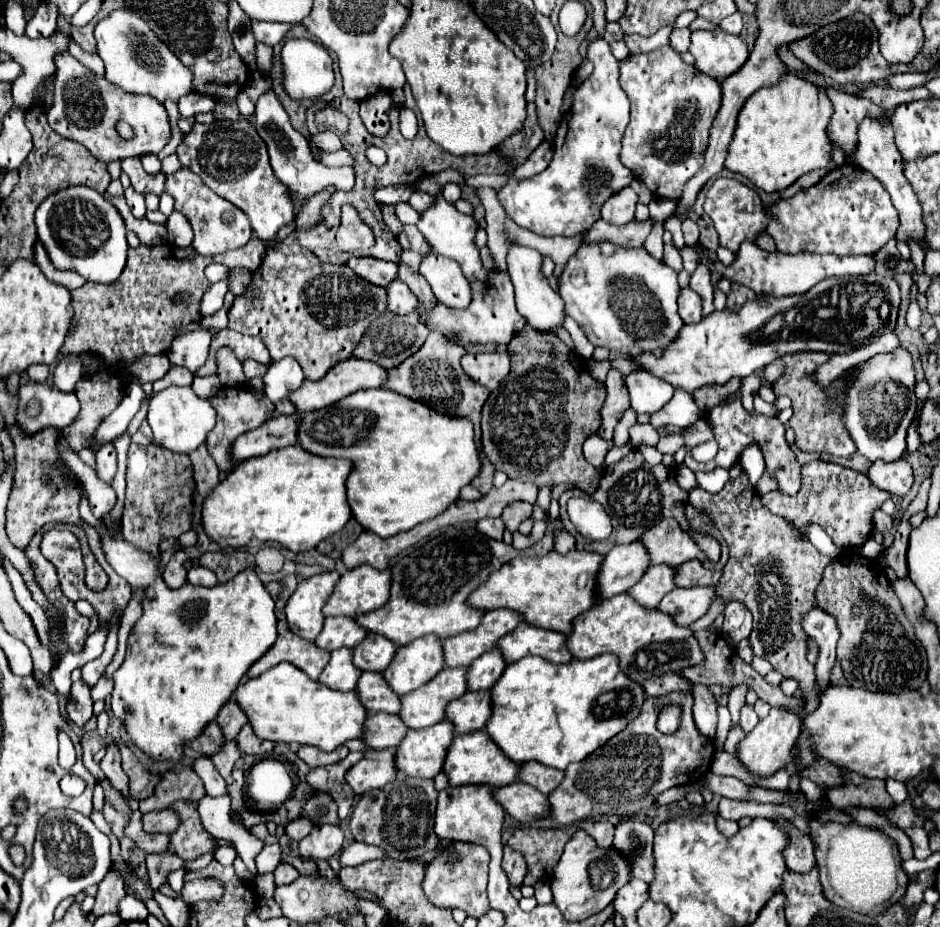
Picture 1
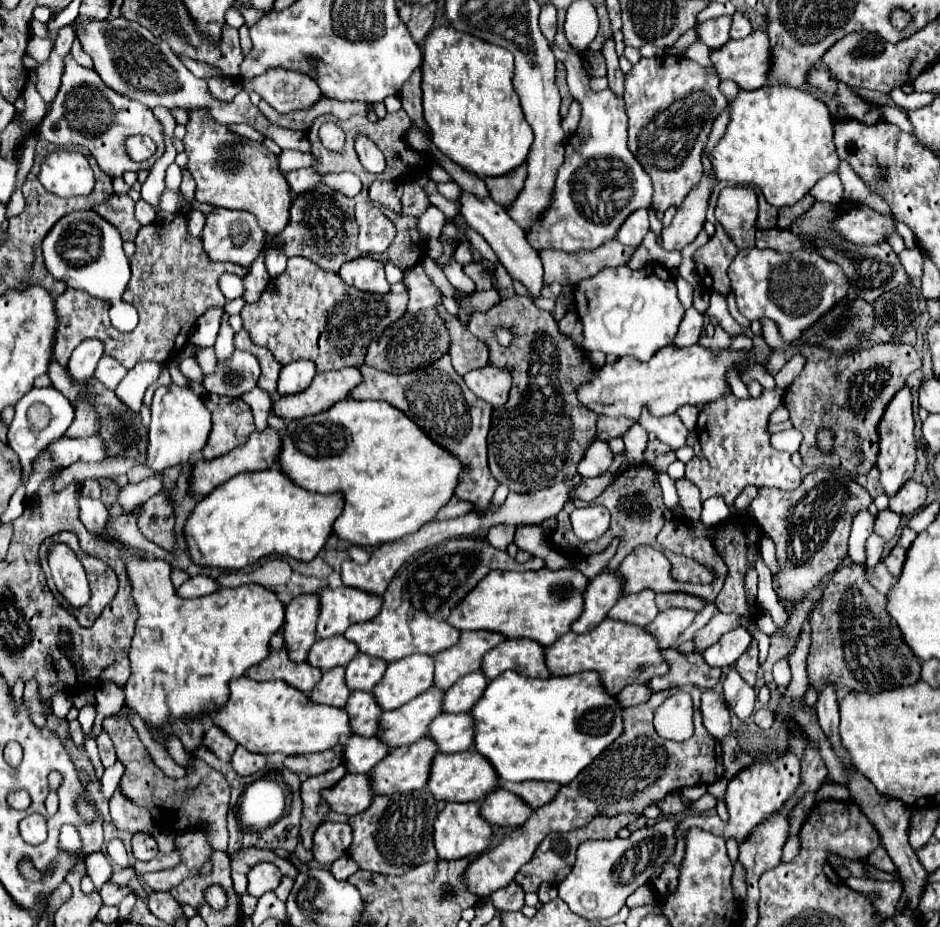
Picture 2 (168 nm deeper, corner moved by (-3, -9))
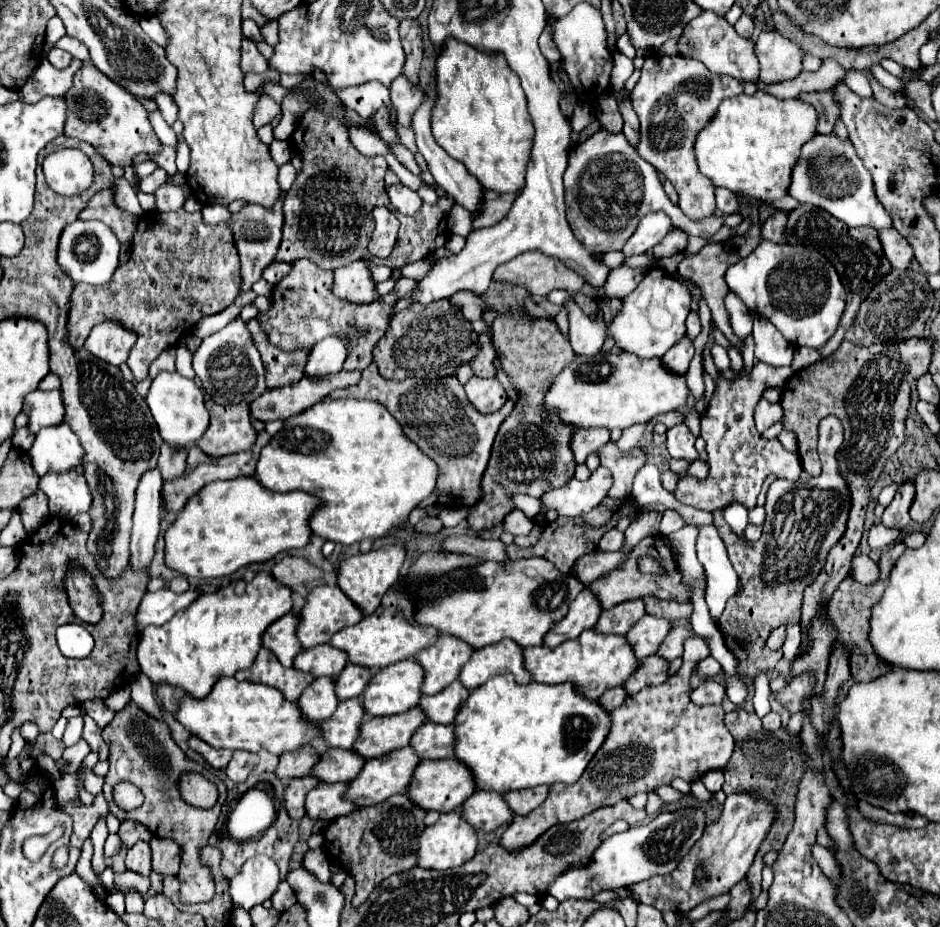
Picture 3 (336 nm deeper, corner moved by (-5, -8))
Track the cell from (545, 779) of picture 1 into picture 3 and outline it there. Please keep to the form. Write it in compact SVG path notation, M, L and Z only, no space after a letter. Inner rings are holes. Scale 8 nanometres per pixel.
M536 786L536 790L514 790L512 794L504 794L504 798L516 816L524 816L538 808L548 798L548 792L548 786Z

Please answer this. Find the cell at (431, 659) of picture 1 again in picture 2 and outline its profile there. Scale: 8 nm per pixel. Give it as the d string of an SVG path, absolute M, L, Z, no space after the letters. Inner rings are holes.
M410 655L388 665L386 675L372 695L384 711L392 711L412 701L434 683L434 659L430 655Z

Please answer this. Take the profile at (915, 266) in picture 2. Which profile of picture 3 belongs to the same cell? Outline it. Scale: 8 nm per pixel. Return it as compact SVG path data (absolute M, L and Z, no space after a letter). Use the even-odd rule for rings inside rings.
M890 228L890 230L880 230L880 242L884 248L886 258L890 260L892 268L896 270L904 270L910 266L914 254L912 254L912 246L908 246L906 238L898 234L898 230Z

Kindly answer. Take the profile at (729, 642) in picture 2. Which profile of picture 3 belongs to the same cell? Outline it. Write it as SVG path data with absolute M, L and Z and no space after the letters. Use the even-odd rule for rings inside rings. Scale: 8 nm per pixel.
M712 656L704 658L704 660L698 664L698 672L704 674L704 676L714 676L718 670L720 670L720 664L718 664Z

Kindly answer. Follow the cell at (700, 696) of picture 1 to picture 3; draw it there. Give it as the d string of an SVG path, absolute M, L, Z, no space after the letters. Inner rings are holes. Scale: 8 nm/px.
M706 680L698 688L692 690L690 698L696 704L722 704L722 700L724 700L724 686L714 682L714 680Z

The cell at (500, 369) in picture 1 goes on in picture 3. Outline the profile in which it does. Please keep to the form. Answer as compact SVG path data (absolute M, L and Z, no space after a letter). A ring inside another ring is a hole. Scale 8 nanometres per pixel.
M472 376L466 382L466 396L468 400L476 406L478 412L486 414L486 412L496 412L498 408L504 406L504 402L508 400L508 394L504 390L504 386L498 382L498 378L478 378Z

